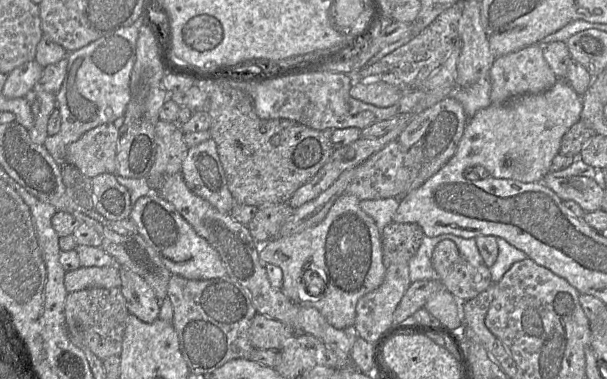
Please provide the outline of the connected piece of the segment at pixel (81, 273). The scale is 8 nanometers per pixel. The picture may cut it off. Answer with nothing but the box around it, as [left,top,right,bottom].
[65,264,122,293]

